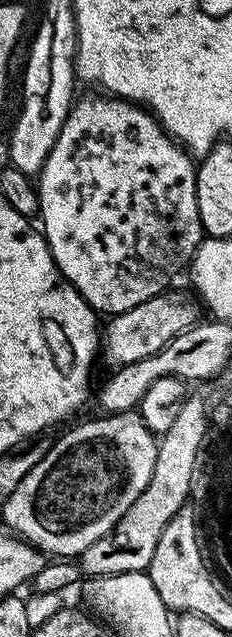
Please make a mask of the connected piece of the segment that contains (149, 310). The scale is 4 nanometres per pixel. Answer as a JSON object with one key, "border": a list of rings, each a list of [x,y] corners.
{"border":[[[166,290],[161,295],[147,302],[139,302],[126,312],[116,313],[109,325],[103,328],[103,360],[112,366],[139,362],[143,358],[151,358],[151,354],[159,354],[163,346],[167,346],[175,338],[179,338],[188,328],[194,328],[199,322],[197,308],[189,300],[181,296],[172,296]]]}

